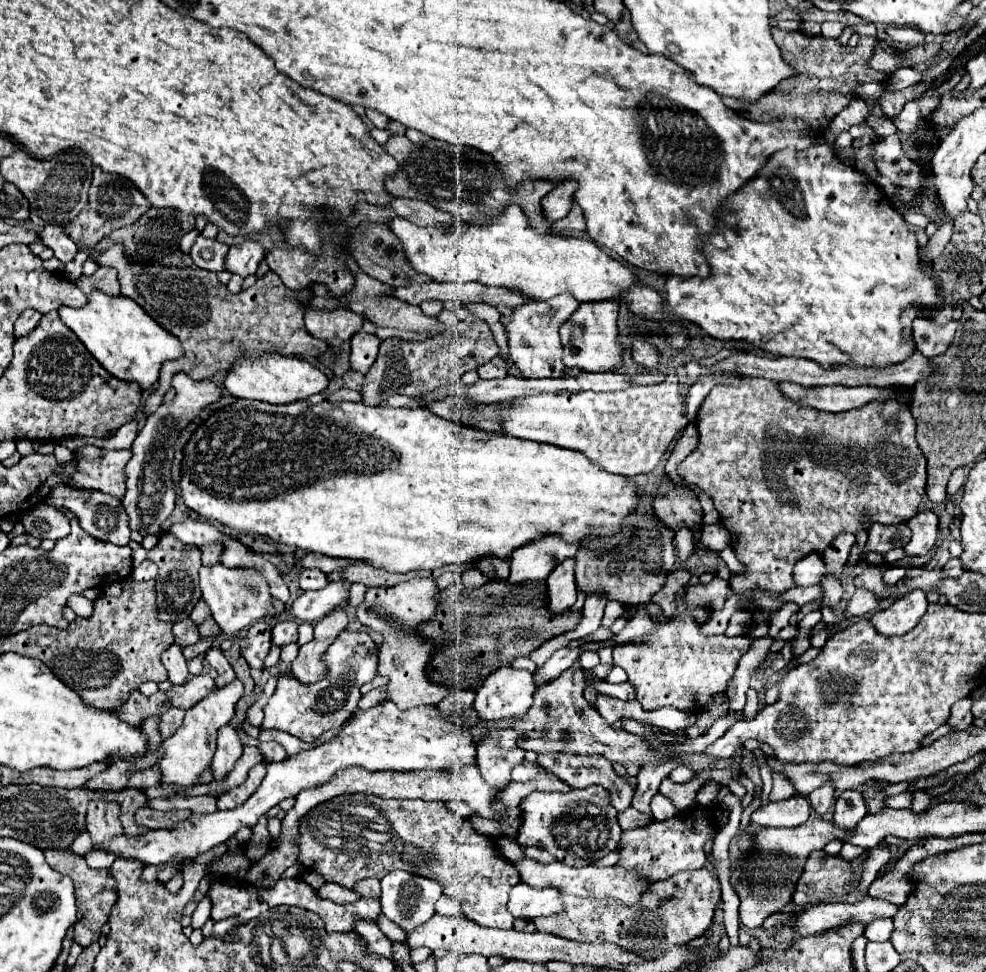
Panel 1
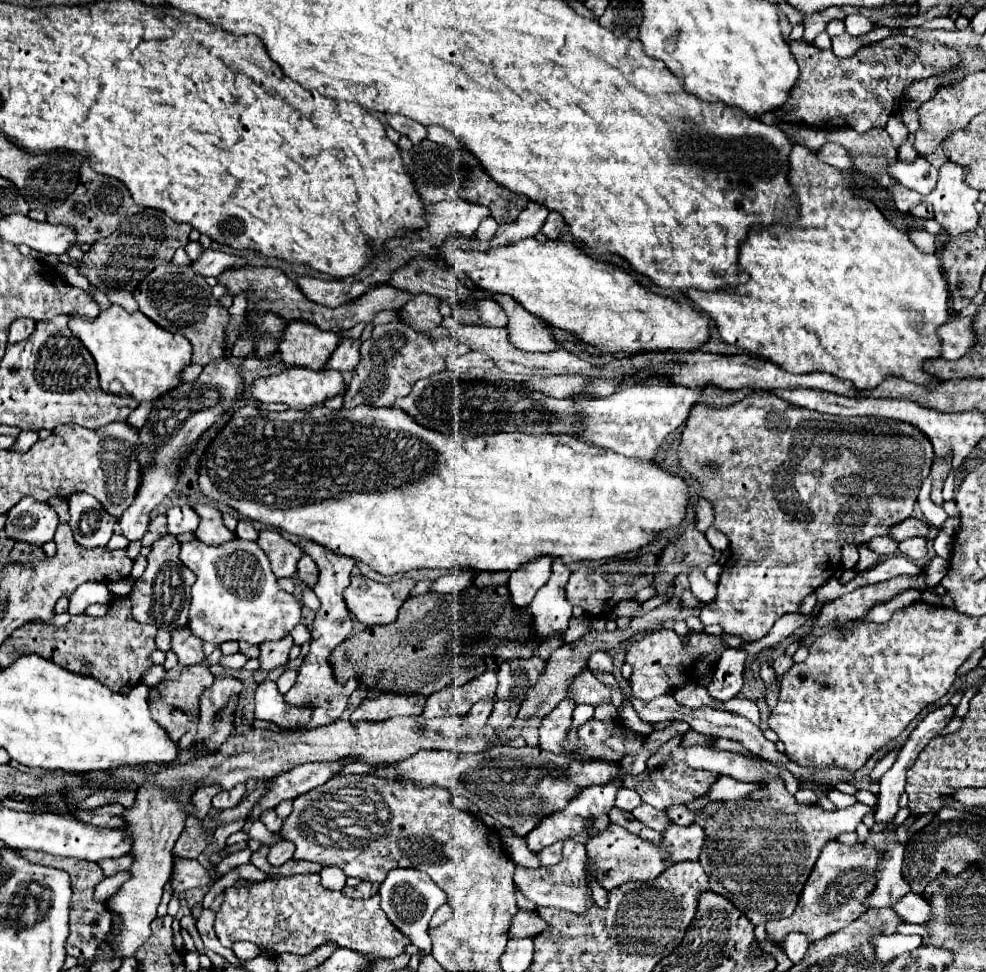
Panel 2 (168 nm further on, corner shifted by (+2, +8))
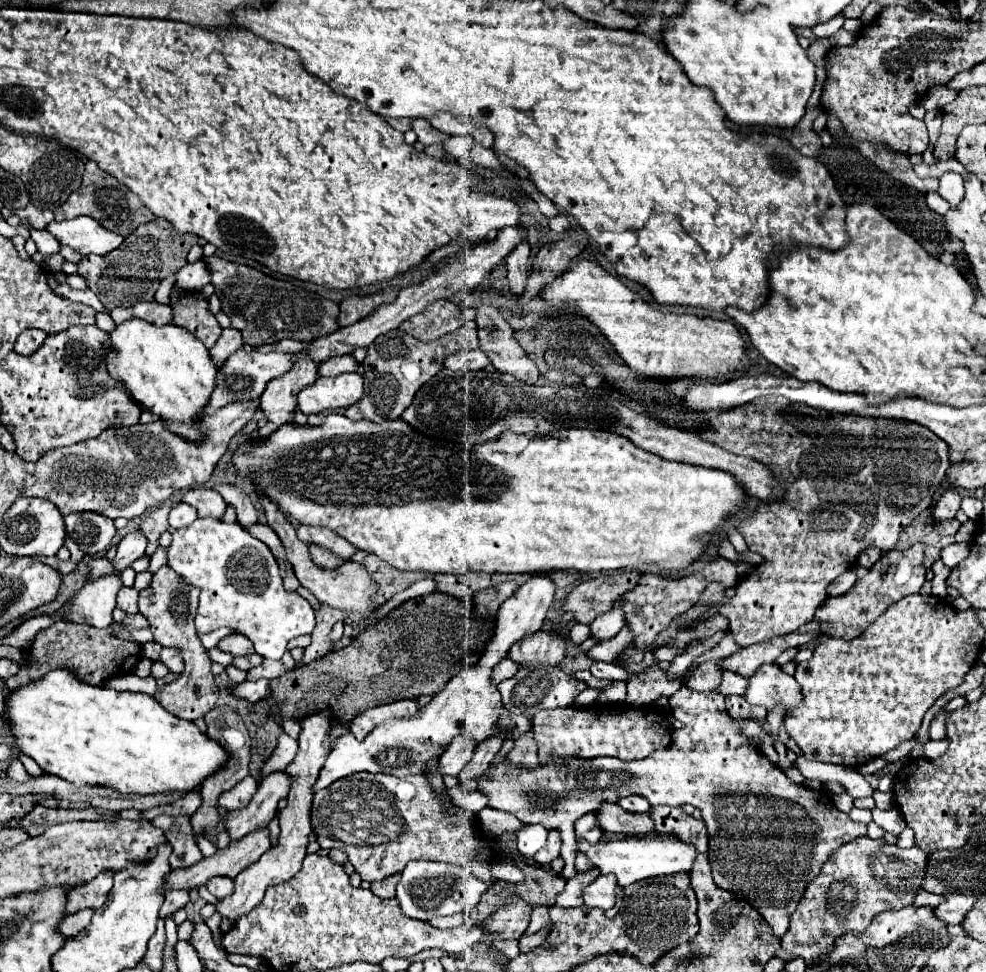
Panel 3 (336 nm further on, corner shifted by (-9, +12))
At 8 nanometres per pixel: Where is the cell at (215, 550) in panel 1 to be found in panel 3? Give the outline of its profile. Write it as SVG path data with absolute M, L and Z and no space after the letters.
M159 547L159 549L151 555L151 567L149 567L149 571L151 571L151 573L155 573L161 565L165 565L165 563L167 563L167 551L169 551L169 549Z

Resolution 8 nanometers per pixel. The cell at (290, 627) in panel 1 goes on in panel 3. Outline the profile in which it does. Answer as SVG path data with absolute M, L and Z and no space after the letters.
M287 651L281 659L263 659L263 663L261 665L257 665L257 667L253 667L249 673L247 673L247 679L275 679L275 677L279 677L279 675L283 675L283 673L287 673L287 671L291 671L295 667L295 661L293 661L293 657L291 657L291 653Z

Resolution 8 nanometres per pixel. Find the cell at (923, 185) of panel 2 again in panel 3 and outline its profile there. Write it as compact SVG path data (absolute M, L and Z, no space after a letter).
M953 171L943 173L939 177L939 189L937 189L937 193L941 197L945 197L951 203L951 207L955 207L963 199L963 193L965 193L963 191L963 179L961 179L961 175L953 173Z

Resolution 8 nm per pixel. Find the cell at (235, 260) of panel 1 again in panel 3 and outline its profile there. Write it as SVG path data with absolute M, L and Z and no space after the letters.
M201 257L195 263L187 263L183 269L177 271L175 287L181 291L195 291L199 287L205 287L211 279L211 273L207 273L207 261Z

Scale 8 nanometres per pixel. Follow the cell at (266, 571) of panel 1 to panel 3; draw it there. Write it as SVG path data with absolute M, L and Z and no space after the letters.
M189 489L183 501L193 505L199 511L199 517L223 519L227 509L227 503L223 501L223 497L213 489Z

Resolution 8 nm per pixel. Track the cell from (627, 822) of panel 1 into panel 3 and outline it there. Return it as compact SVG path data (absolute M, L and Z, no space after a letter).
M651 807L651 819L655 819L655 831L675 833L683 841L697 841L699 837L707 837L705 823L687 815L681 807Z

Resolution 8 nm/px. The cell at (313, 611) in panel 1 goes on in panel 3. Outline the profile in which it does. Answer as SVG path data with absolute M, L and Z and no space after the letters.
M197 519L189 527L177 529L169 547L169 565L201 589L195 617L199 633L229 627L245 635L259 655L281 659L293 637L311 633L315 627L311 603L297 591L283 587L279 565L269 547L249 535L239 523L229 525L217 519Z

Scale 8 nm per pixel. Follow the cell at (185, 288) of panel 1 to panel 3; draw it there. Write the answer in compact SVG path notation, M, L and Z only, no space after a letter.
M173 289L169 295L169 305L175 325L189 329L207 349L215 347L223 327L217 325L217 319L209 309L209 301L203 297L201 289L187 291L187 295L179 295L179 291Z

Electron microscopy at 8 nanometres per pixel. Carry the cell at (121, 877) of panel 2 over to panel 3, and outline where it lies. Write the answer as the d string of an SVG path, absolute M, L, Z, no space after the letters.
M81 909L79 913L75 915L67 915L67 919L61 921L59 925L59 931L65 935L65 937L75 937L79 931L83 931L87 927L87 923L91 921L95 909Z

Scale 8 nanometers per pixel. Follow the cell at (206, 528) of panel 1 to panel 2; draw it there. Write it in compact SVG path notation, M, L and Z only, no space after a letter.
M188 505L170 507L166 517L168 517L168 533L172 535L194 531L198 527L198 515Z

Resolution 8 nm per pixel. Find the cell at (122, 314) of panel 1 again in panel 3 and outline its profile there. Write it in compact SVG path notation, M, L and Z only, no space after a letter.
M131 317L109 333L105 361L109 375L115 381L121 381L141 407L163 417L169 423L169 429L177 435L199 439L195 423L215 387L217 365L211 361L207 347L195 335L171 323L159 327L139 317Z

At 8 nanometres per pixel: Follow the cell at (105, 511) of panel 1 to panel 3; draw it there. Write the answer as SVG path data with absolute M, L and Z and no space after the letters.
M93 511L65 515L65 527L67 527L71 539L87 555L103 553L117 533L113 519L107 519Z

